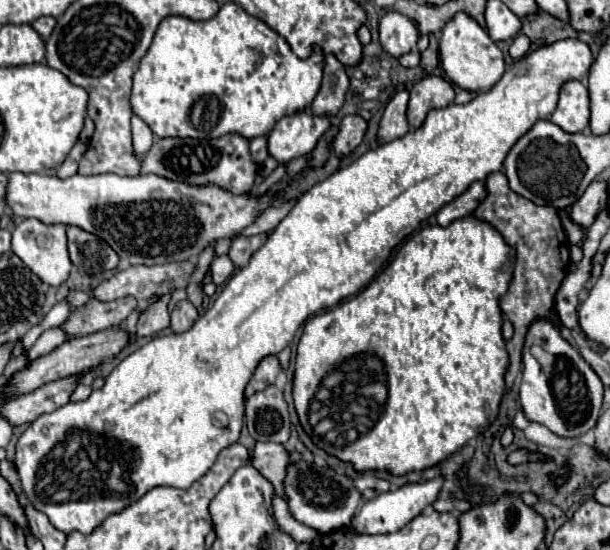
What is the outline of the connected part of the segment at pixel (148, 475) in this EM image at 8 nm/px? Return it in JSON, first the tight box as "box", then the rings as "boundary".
{"box":[16,39,592,533],"boundary":[[[564,39],[564,41],[556,41],[548,47],[540,47],[528,55],[524,55],[518,63],[514,63],[514,67],[508,67],[502,75],[502,79],[488,91],[482,91],[476,99],[472,99],[470,103],[464,105],[448,105],[446,109],[432,109],[430,115],[426,117],[424,125],[420,129],[410,129],[404,137],[394,139],[390,143],[380,145],[374,151],[364,153],[360,159],[356,159],[352,165],[336,171],[334,175],[326,177],[324,181],[316,183],[312,189],[308,189],[298,203],[294,205],[294,209],[280,221],[280,225],[270,233],[268,241],[252,255],[250,263],[244,269],[238,269],[228,283],[224,285],[222,293],[216,297],[216,301],[212,303],[212,307],[206,309],[206,313],[196,319],[196,323],[184,331],[184,333],[168,333],[168,335],[160,335],[154,337],[150,343],[146,343],[144,347],[140,347],[138,351],[134,351],[132,355],[128,355],[124,361],[120,361],[114,371],[106,377],[106,383],[102,389],[92,391],[92,395],[86,401],[76,401],[76,403],[66,403],[64,407],[40,415],[36,421],[32,421],[28,425],[28,429],[22,433],[22,437],[18,439],[16,445],[16,465],[18,465],[18,477],[22,483],[22,489],[26,493],[26,499],[30,501],[30,505],[38,511],[42,511],[44,515],[48,515],[50,523],[62,531],[62,533],[72,533],[72,531],[80,531],[80,533],[92,533],[108,515],[122,511],[124,507],[128,507],[130,503],[138,501],[146,491],[160,487],[160,485],[170,485],[176,489],[188,489],[198,477],[202,477],[210,465],[216,461],[218,453],[236,443],[240,437],[240,429],[242,429],[242,417],[244,417],[244,387],[250,381],[250,377],[254,375],[254,369],[258,367],[258,363],[268,357],[268,355],[278,355],[284,347],[290,345],[290,341],[294,339],[298,327],[312,315],[318,313],[322,309],[334,307],[336,303],[340,303],[342,299],[356,295],[362,287],[366,287],[370,283],[370,279],[376,275],[376,271],[384,265],[384,261],[390,257],[392,249],[406,237],[410,235],[416,227],[420,227],[422,221],[426,221],[430,215],[434,215],[440,207],[444,207],[446,203],[450,203],[454,197],[462,195],[474,181],[484,181],[490,173],[502,171],[504,159],[508,155],[508,151],[514,147],[514,143],[538,121],[538,119],[548,119],[556,107],[558,101],[558,91],[562,87],[562,83],[570,81],[570,79],[582,79],[588,75],[588,69],[592,65],[592,53],[590,47],[578,39]]]}

